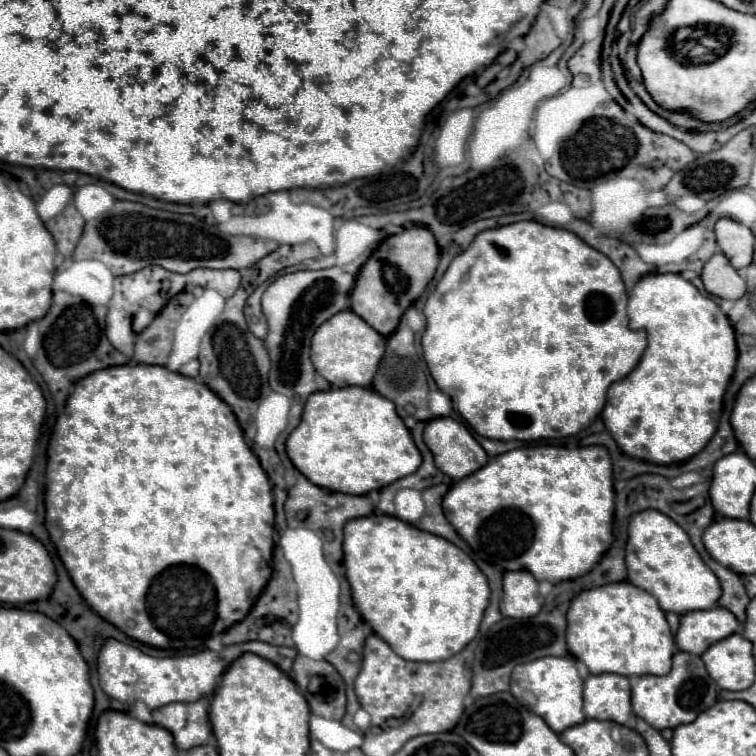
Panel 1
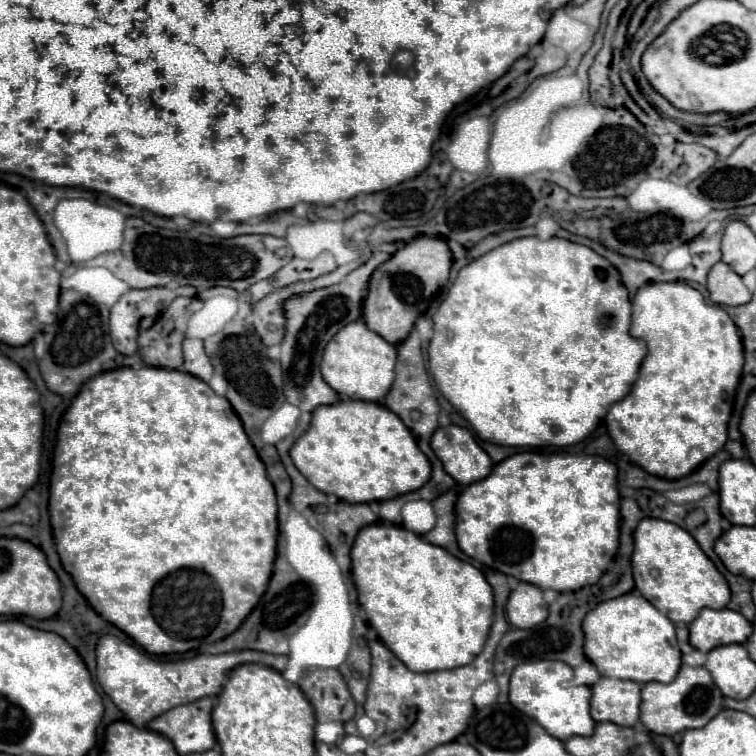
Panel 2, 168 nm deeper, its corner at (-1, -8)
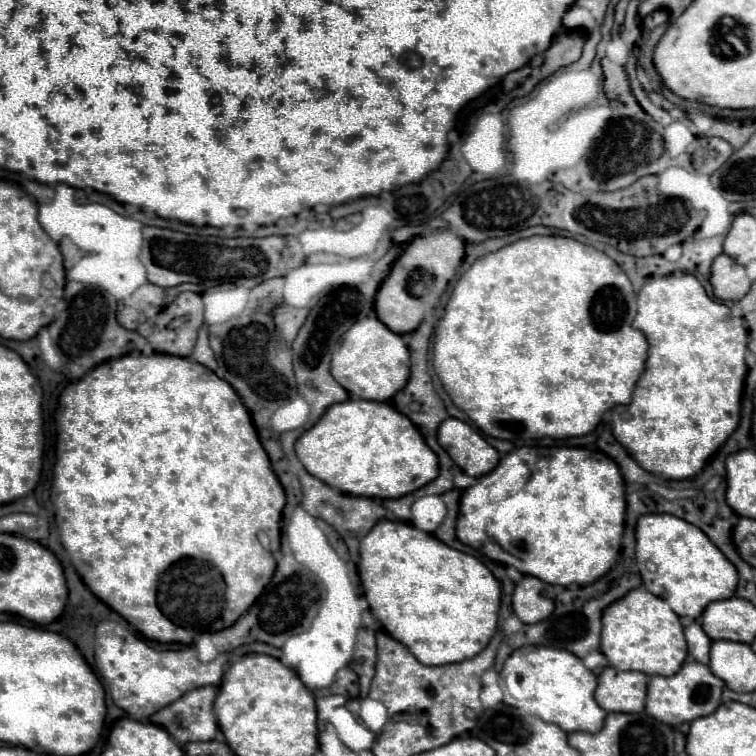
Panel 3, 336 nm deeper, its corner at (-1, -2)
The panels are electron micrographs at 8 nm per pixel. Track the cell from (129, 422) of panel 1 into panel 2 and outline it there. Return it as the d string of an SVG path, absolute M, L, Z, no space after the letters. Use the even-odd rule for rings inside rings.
M141 366L137 370L117 368L103 372L81 386L81 392L62 416L52 464L49 516L57 544L57 554L62 568L73 576L79 592L87 598L87 602L93 606L93 610L99 616L103 616L107 622L123 630L149 654L173 654L173 652L197 650L203 644L213 644L229 636L233 630L241 626L241 622L249 616L249 612L263 596L267 582L271 578L273 560L275 560L275 542L277 542L277 500L275 500L275 488L267 478L265 466L259 460L253 444L249 442L241 426L239 416L235 414L227 398L217 396L203 380L177 370Z

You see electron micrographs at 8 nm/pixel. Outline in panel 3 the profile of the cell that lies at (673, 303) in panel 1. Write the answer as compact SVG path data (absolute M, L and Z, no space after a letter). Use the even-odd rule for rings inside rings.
M687 272L649 278L637 294L637 306L633 328L645 334L649 358L633 390L631 404L623 406L623 414L613 416L613 435L647 472L667 480L695 478L739 426L749 334L743 318L735 316L727 304L711 300L701 282Z

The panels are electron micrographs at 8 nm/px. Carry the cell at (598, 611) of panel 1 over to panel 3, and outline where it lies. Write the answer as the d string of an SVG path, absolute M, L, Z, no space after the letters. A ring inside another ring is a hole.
M635 588L603 610L601 650L617 670L637 670L643 674L671 676L679 672L687 656L687 642L679 616L667 602L645 588Z

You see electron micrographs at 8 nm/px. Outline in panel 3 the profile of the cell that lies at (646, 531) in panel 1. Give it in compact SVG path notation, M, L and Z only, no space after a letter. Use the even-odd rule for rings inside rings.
M645 514L637 520L635 538L635 558L645 588L665 598L675 614L699 618L709 602L725 600L735 594L739 578L735 566L695 524L673 514Z

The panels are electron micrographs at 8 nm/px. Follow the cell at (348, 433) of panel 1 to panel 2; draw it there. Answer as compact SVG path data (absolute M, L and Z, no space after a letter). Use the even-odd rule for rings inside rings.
M339 400L329 406L319 406L313 412L307 432L293 444L289 450L297 470L313 484L319 492L335 494L345 502L381 502L395 498L405 492L421 488L431 476L431 464L427 456L417 448L417 442L409 428L393 414L387 406L379 402L361 402L361 400Z

